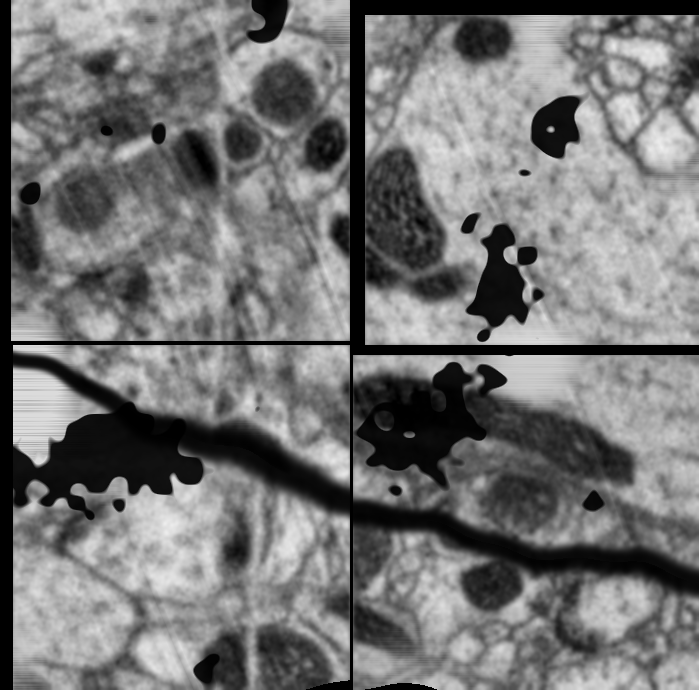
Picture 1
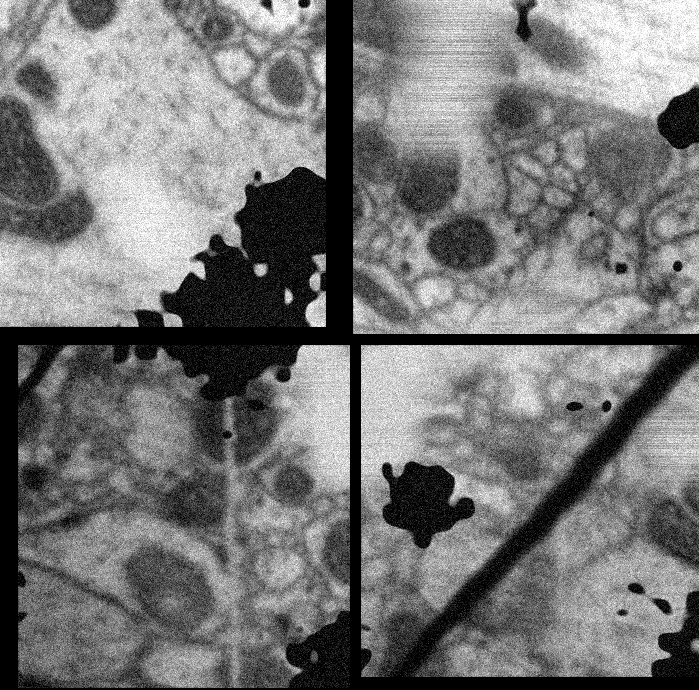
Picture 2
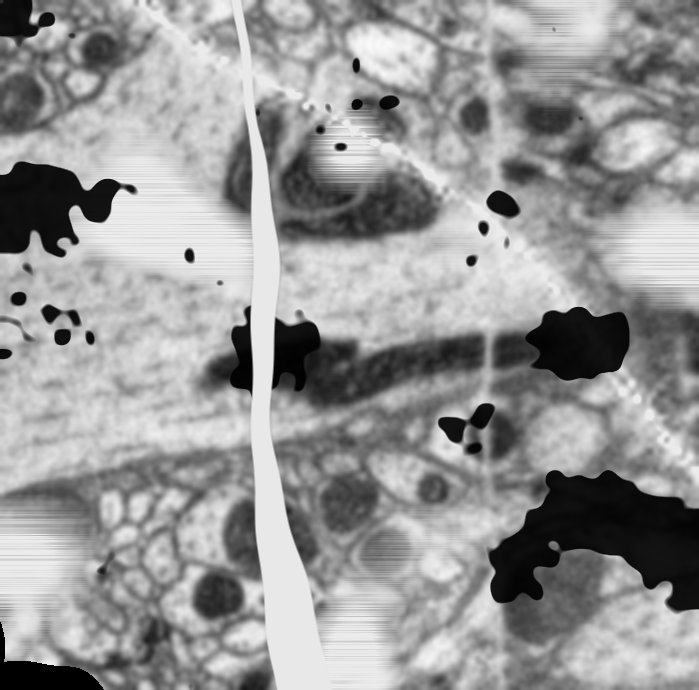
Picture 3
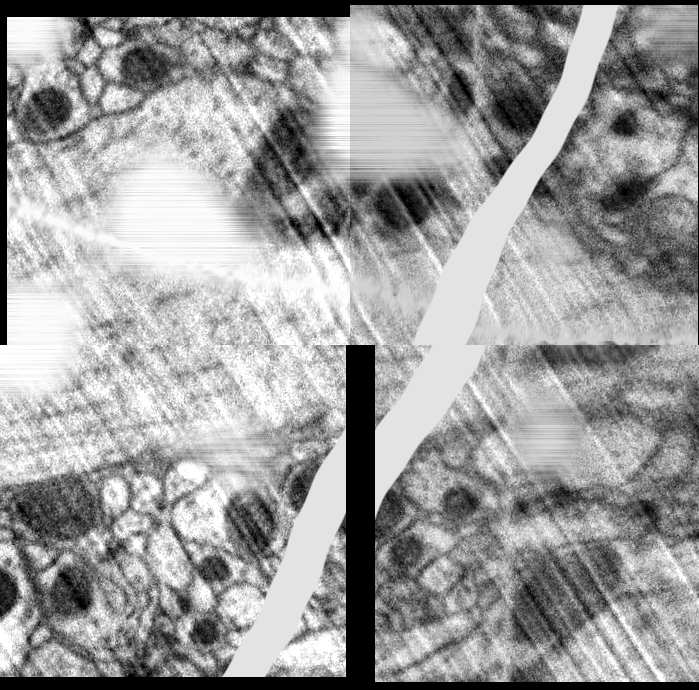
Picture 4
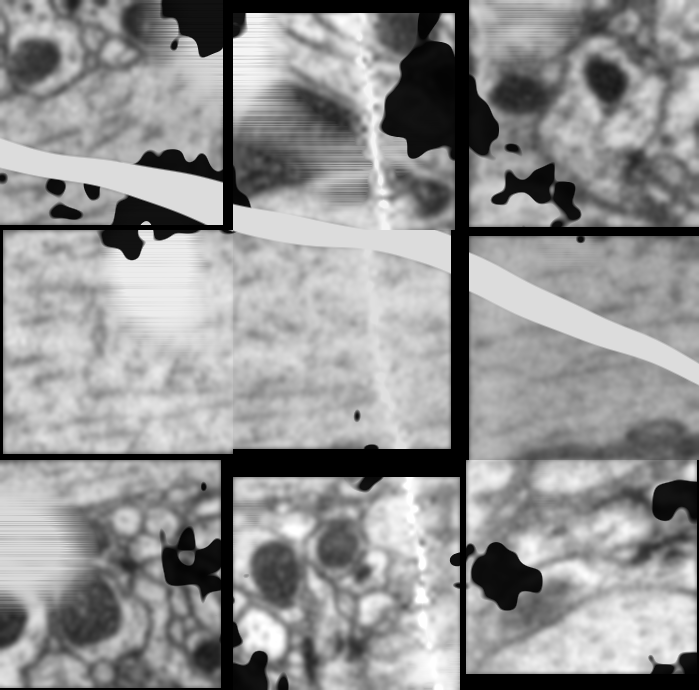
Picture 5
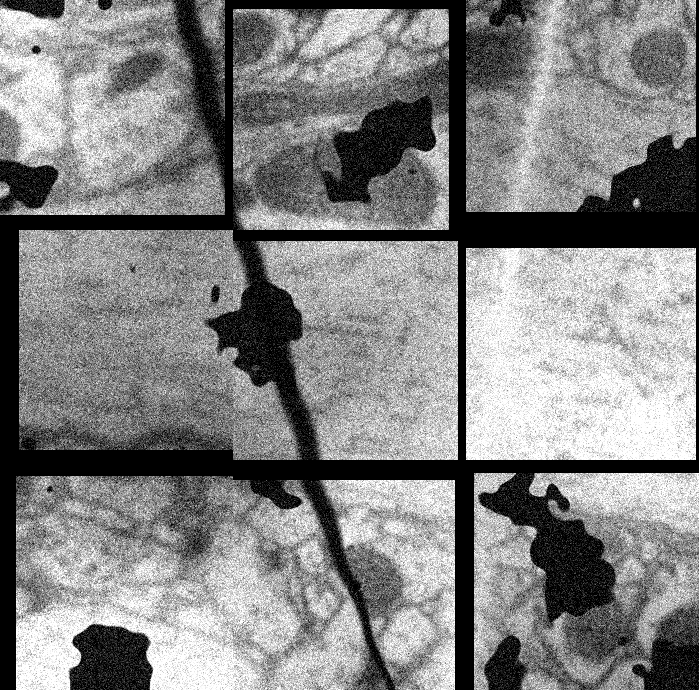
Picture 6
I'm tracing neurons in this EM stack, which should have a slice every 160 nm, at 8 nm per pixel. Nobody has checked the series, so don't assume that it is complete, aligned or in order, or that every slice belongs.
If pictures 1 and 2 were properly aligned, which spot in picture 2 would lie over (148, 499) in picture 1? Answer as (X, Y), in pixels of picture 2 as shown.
(122, 519)

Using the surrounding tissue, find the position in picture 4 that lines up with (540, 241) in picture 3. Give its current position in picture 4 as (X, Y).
(544, 250)

